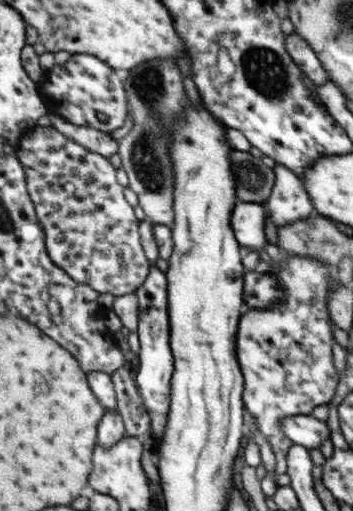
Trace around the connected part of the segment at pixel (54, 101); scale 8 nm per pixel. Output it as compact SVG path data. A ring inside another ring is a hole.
M73 54L64 64L53 64L38 83L50 115L60 116L75 126L101 130L108 135L124 126L128 115L124 83L115 74L115 69L107 66L99 57ZM97 112L107 115L107 121L98 120Z

